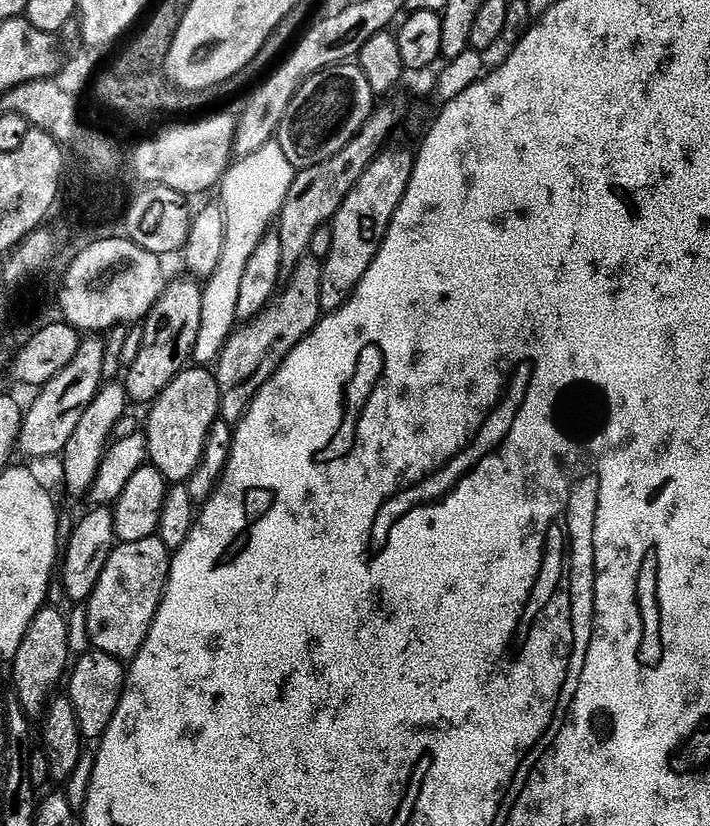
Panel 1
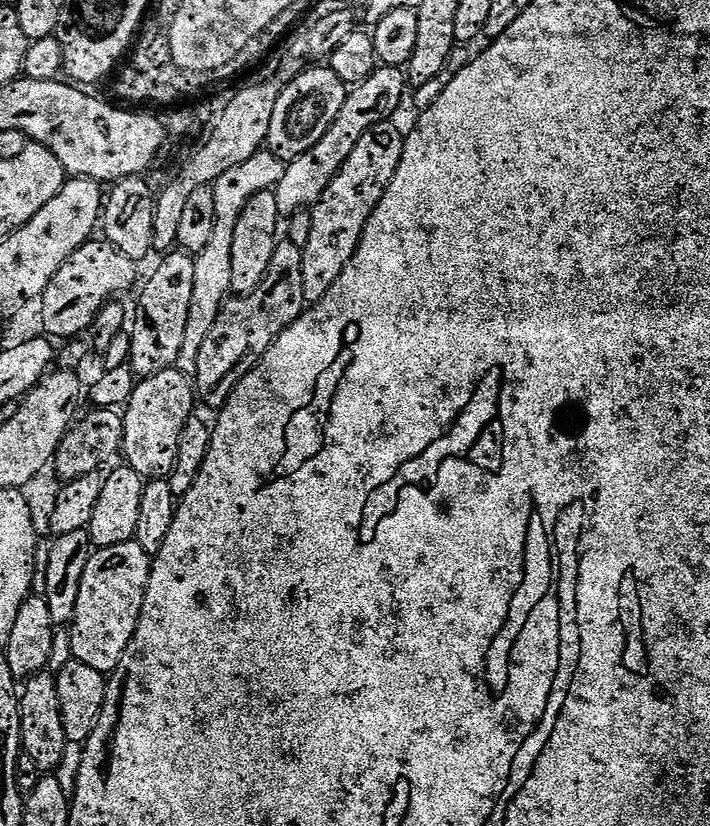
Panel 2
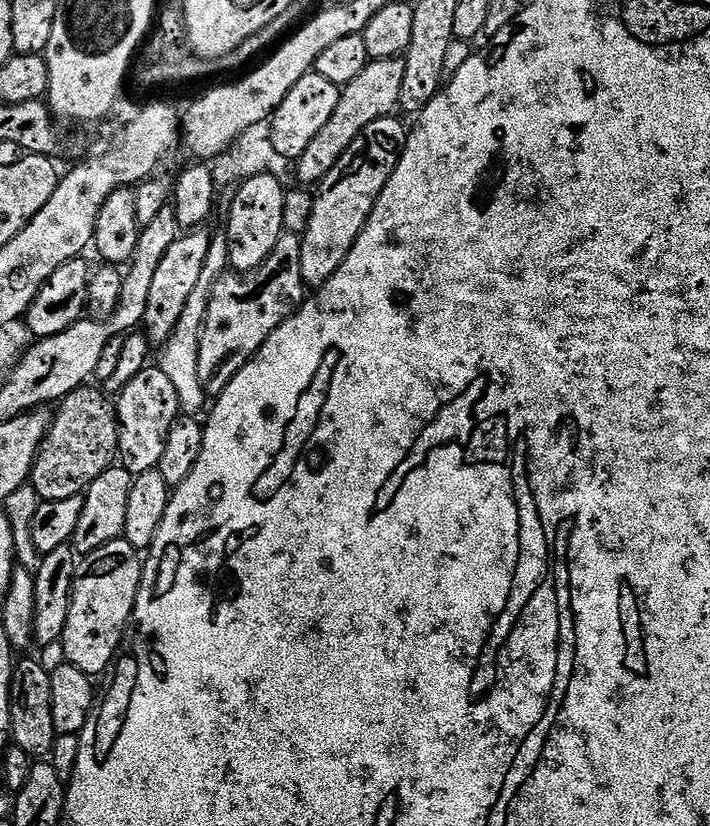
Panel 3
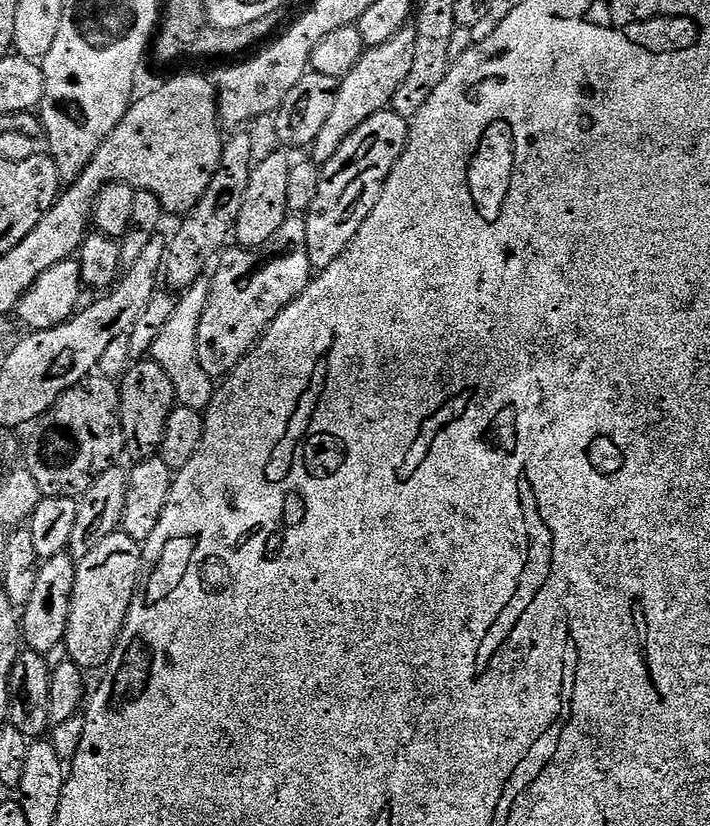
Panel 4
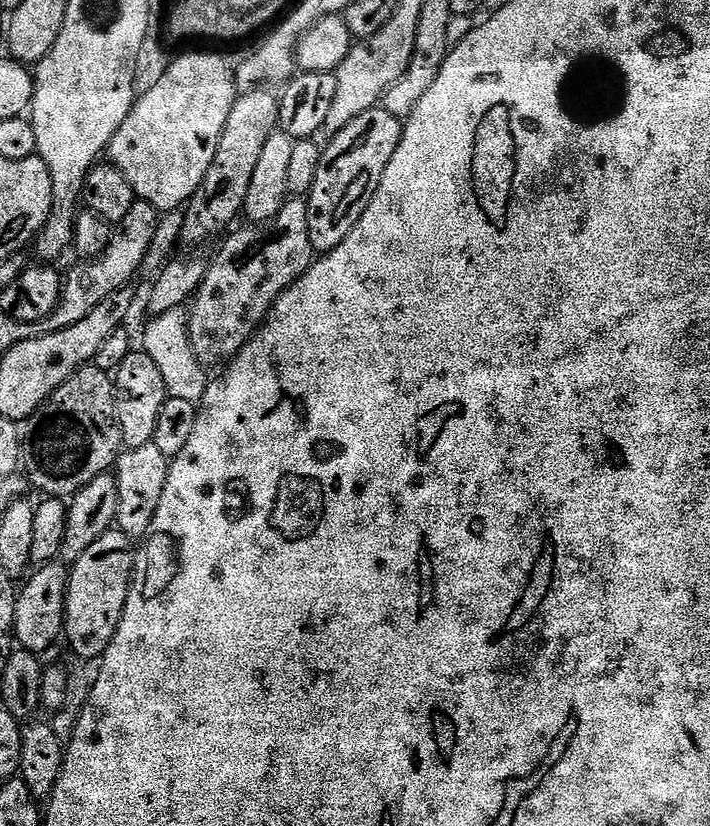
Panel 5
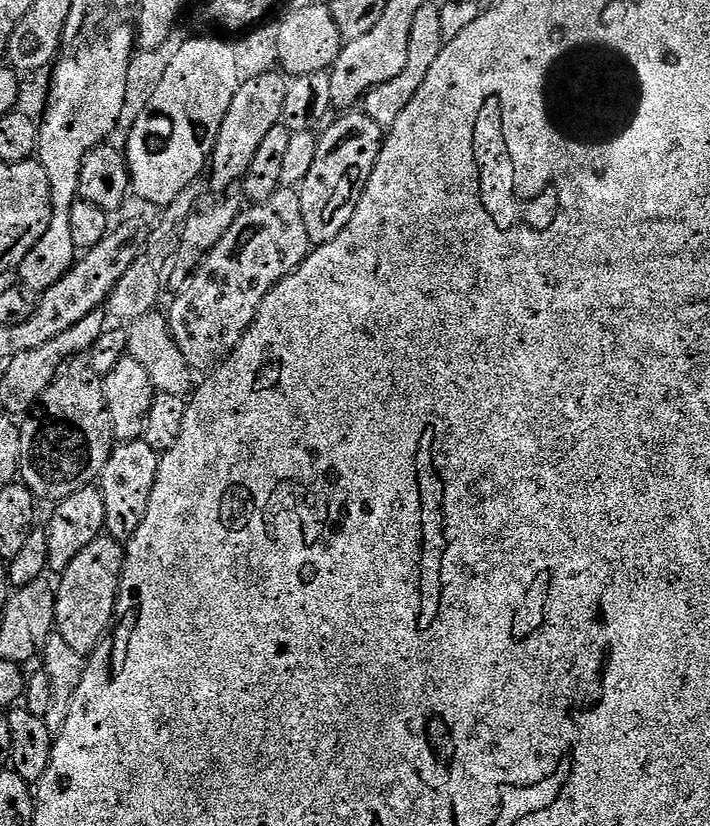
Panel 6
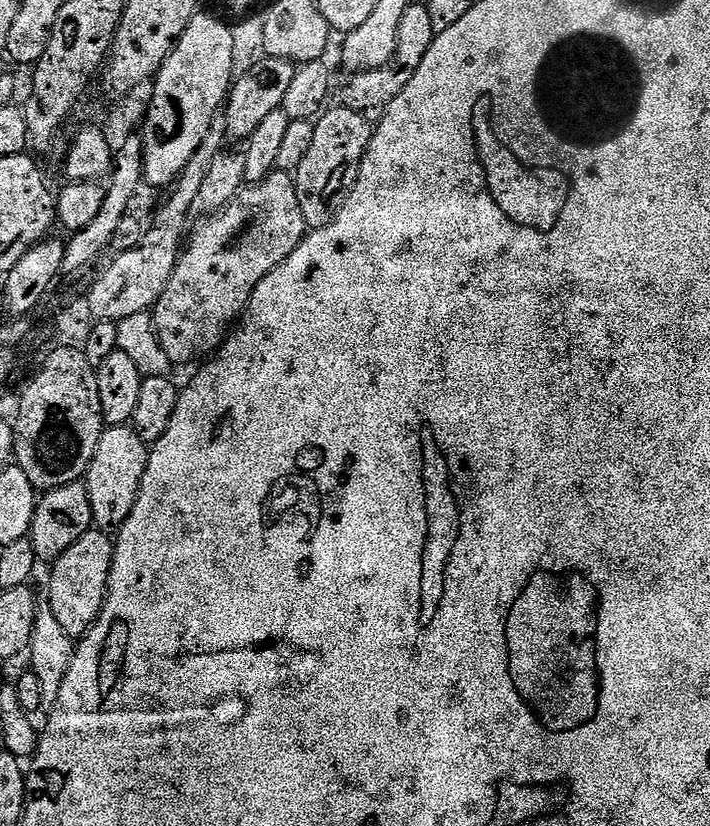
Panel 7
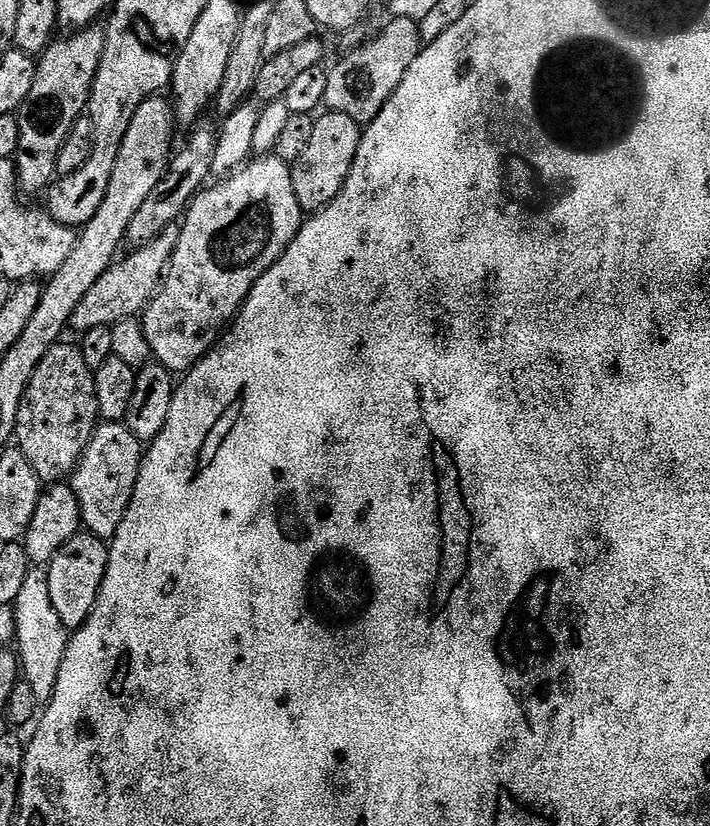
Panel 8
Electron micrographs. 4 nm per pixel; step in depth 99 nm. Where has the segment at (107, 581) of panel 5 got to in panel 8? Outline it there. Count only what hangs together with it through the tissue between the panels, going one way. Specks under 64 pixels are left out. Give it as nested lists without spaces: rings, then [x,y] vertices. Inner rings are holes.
[[[91,534],[71,536],[64,543],[64,547],[52,557],[46,568],[50,602],[54,602],[54,610],[58,610],[58,618],[62,618],[65,628],[69,630],[79,628],[84,619],[91,614],[107,565],[108,544],[101,537]]]

